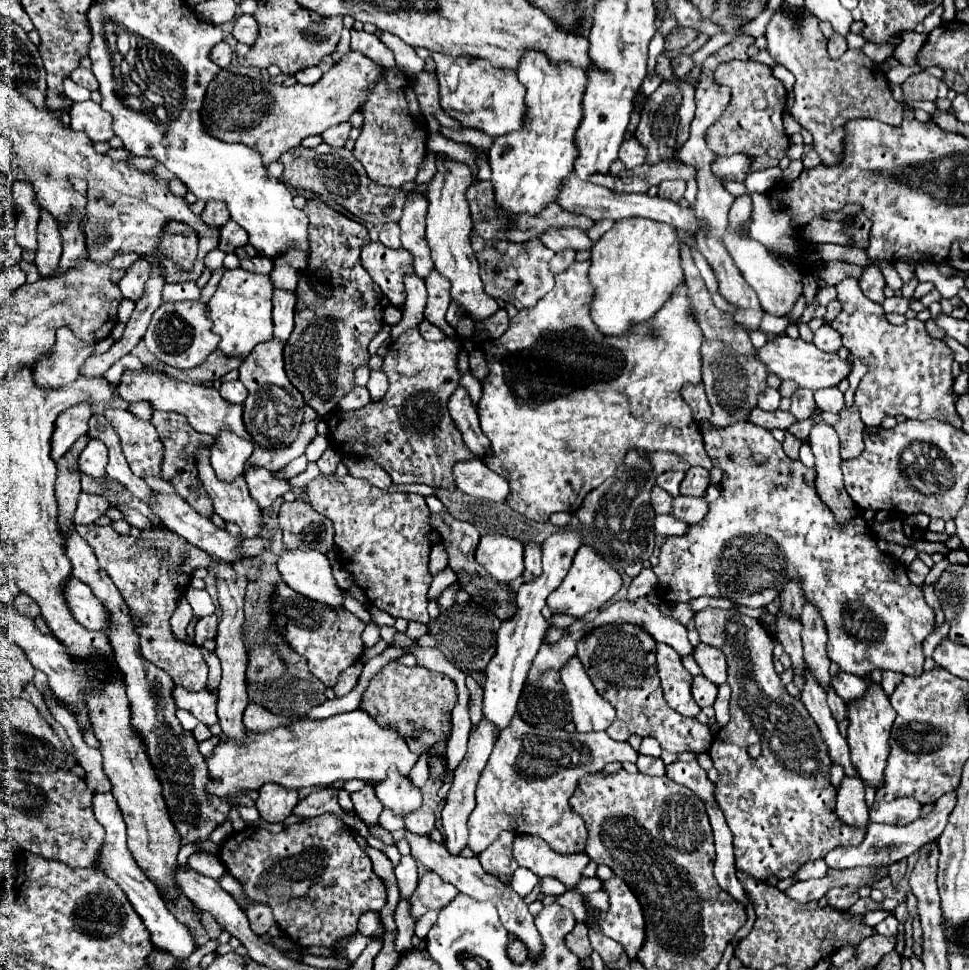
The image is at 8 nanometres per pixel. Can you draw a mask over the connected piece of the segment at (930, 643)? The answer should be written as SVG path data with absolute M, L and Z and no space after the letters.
M944 622L942 628L938 628L936 632L932 632L932 634L924 640L924 646L922 646L922 648L924 648L924 654L926 654L926 656L932 656L934 648L942 642L942 638L946 636L946 632L948 632L948 622Z

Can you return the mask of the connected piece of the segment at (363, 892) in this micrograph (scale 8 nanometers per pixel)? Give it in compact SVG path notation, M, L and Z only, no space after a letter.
M322 814L292 824L278 834L262 828L244 828L224 842L220 860L228 872L244 884L246 894L252 900L264 902L272 908L284 936L302 948L332 950L340 938L352 936L356 932L360 914L368 910L382 910L386 906L388 892L384 880L372 870L372 860L356 842L352 828L344 824L342 818L336 818L336 814Z

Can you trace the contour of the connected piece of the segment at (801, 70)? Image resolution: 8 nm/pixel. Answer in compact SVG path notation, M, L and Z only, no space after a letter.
M782 6L770 20L766 38L770 56L796 76L792 116L814 136L814 150L822 158L822 164L832 166L840 162L844 126L854 118L874 118L900 126L904 104L894 100L884 68L872 62L860 48L848 48L842 58L832 60L826 52L826 38L818 28L818 20L810 12L800 10L800 14L792 14L792 10L784 10Z

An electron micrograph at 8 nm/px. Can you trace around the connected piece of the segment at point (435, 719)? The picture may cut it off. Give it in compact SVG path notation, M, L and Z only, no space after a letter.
M390 660L368 684L360 698L360 710L372 714L382 726L396 726L406 738L410 750L422 754L426 746L436 744L442 734L448 734L450 712L456 704L456 684L440 672L432 672L422 666L404 666Z

